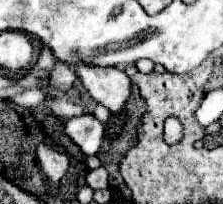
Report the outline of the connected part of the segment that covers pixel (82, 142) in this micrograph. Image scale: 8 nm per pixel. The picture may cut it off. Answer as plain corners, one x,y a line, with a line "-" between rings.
83,113
79,117
73,117
65,123
65,135
85,153
95,155
101,147
105,127
101,121
97,121
93,115

